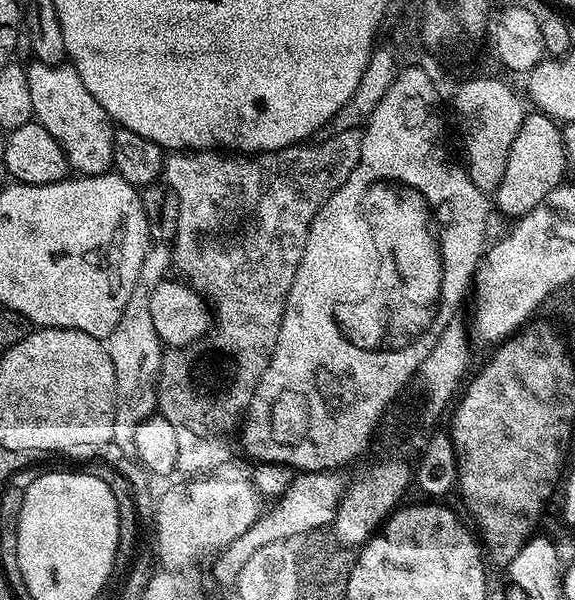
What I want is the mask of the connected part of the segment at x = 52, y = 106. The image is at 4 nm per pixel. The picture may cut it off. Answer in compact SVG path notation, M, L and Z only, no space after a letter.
M39 60L31 63L26 66L26 73L36 120L63 147L72 170L84 176L108 172L113 163L115 127L102 105L87 90L71 65L49 65Z

